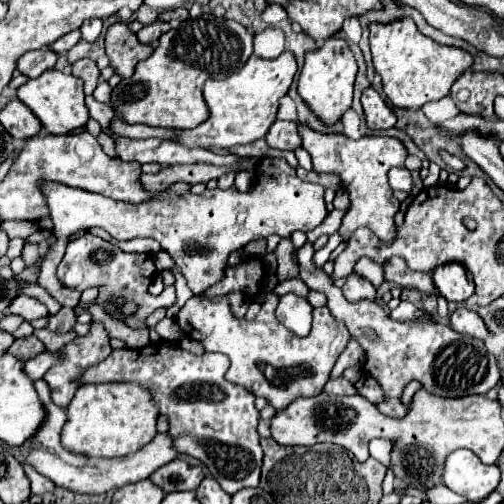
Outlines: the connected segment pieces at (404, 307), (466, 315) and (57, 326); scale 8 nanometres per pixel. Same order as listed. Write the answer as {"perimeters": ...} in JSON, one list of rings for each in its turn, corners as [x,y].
{"perimeters":[[[[401,300],[401,304],[395,310],[391,310],[389,316],[393,320],[411,320],[411,318],[421,318],[423,316],[423,310],[415,308],[409,300]]],[[[457,308],[449,318],[451,318],[451,328],[457,330],[459,334],[467,334],[467,336],[473,336],[479,340],[487,340],[491,336],[491,332],[485,326],[485,322],[481,320],[481,316],[473,310]]],[[[61,308],[57,314],[49,316],[49,322],[47,322],[47,330],[55,332],[55,334],[65,334],[69,332],[77,322],[77,316],[71,308]]]]}

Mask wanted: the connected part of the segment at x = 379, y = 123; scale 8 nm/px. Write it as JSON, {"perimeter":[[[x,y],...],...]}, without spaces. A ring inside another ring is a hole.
{"perimeter":[[[365,88],[363,90],[361,104],[363,104],[365,120],[367,120],[369,128],[381,130],[381,128],[393,128],[395,126],[397,118],[393,114],[393,110],[383,102],[379,92],[375,92],[373,88]]]}

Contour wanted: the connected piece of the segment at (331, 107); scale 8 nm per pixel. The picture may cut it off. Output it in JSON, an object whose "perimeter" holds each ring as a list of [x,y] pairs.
{"perimeter":[[[331,36],[329,40],[325,40],[325,44],[321,48],[305,52],[305,62],[303,62],[303,68],[299,74],[297,90],[299,90],[299,96],[311,106],[311,110],[325,124],[333,124],[351,106],[355,74],[357,74],[357,62],[355,62],[353,52],[349,50],[347,42],[343,38]]]}

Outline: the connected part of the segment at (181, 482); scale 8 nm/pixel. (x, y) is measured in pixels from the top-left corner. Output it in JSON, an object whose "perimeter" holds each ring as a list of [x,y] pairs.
{"perimeter":[[[173,460],[159,470],[155,470],[149,480],[157,484],[165,494],[175,490],[195,490],[203,480],[203,470],[199,466],[191,466],[183,460]]]}

